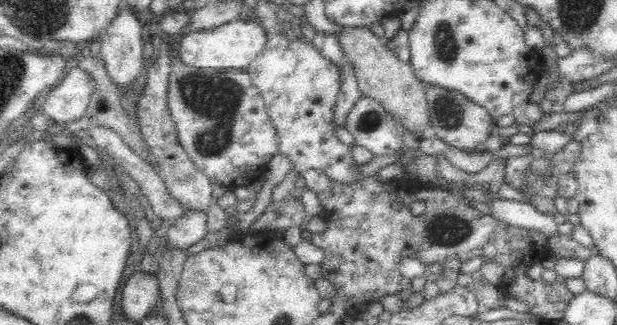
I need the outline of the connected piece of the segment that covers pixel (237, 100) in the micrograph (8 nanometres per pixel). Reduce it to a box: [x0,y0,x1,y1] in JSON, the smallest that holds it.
[168,56,278,186]

